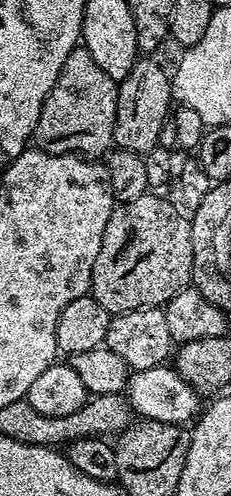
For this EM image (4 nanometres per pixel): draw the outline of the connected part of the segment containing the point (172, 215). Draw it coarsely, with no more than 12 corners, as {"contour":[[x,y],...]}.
{"contour":[[147,193],[115,206],[89,294],[162,307],[194,274],[190,219]]}

